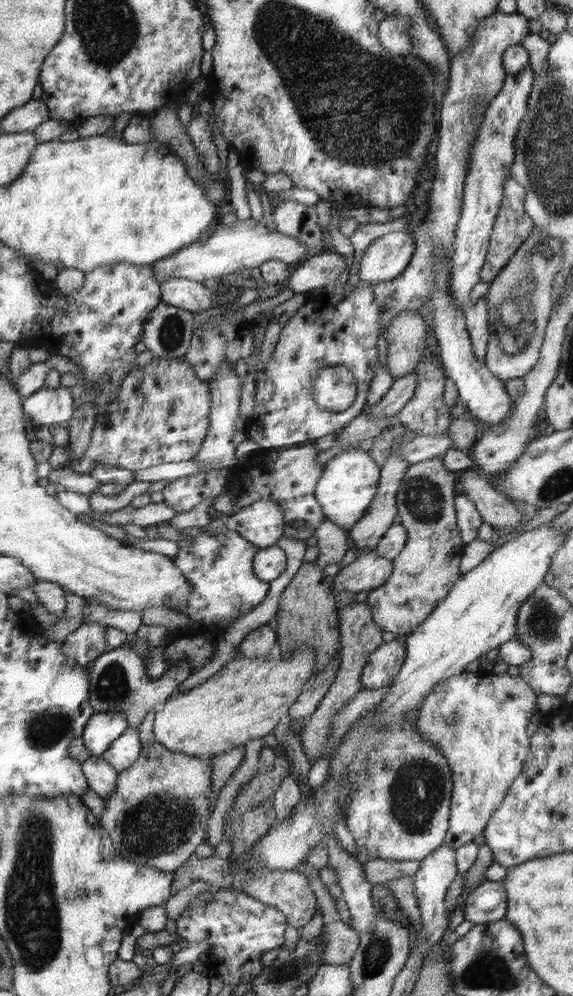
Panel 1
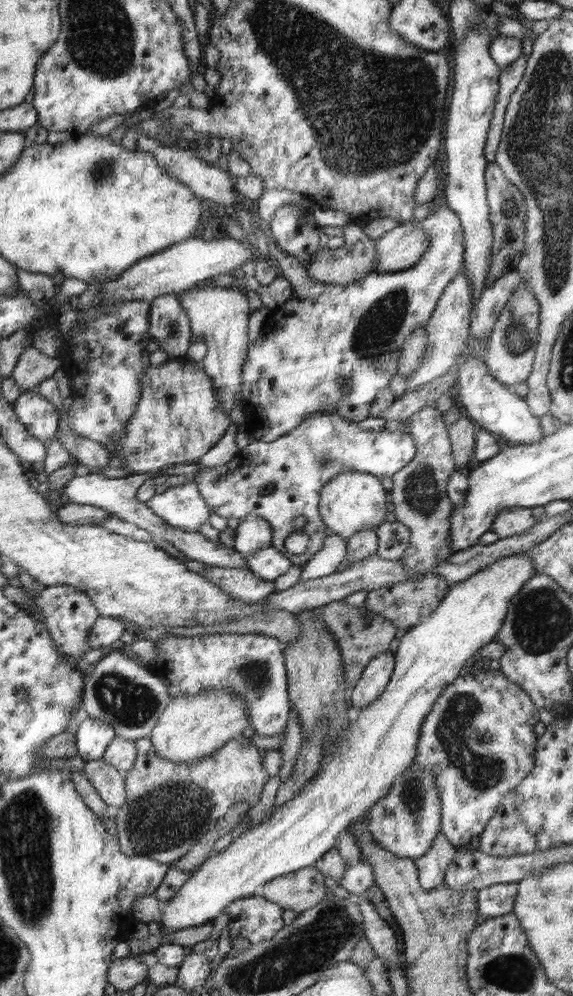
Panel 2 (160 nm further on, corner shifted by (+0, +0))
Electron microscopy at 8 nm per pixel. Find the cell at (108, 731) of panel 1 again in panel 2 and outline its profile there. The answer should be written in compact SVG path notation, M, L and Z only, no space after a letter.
M87 717L79 730L76 730L76 747L83 761L103 759L106 748L110 746L116 731L102 720Z

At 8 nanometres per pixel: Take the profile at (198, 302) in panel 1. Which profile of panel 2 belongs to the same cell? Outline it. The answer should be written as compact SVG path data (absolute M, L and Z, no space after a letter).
M205 285L188 293L176 294L176 298L179 298L179 302L190 316L191 332L194 338L207 343L207 353L202 360L203 370L211 376L223 409L230 416L236 399L242 398L243 368L246 364L246 350L249 347L250 304L248 304L248 298L240 292L239 287L207 287Z

